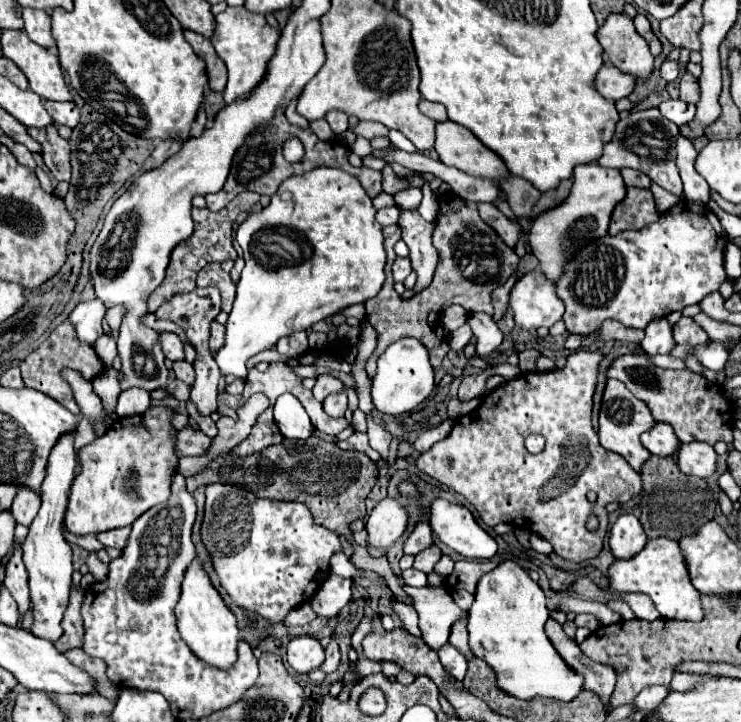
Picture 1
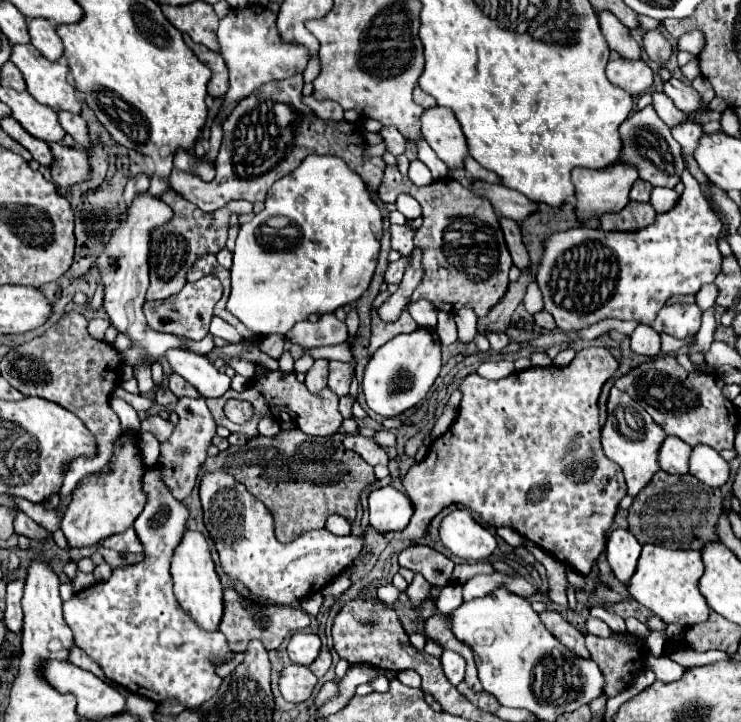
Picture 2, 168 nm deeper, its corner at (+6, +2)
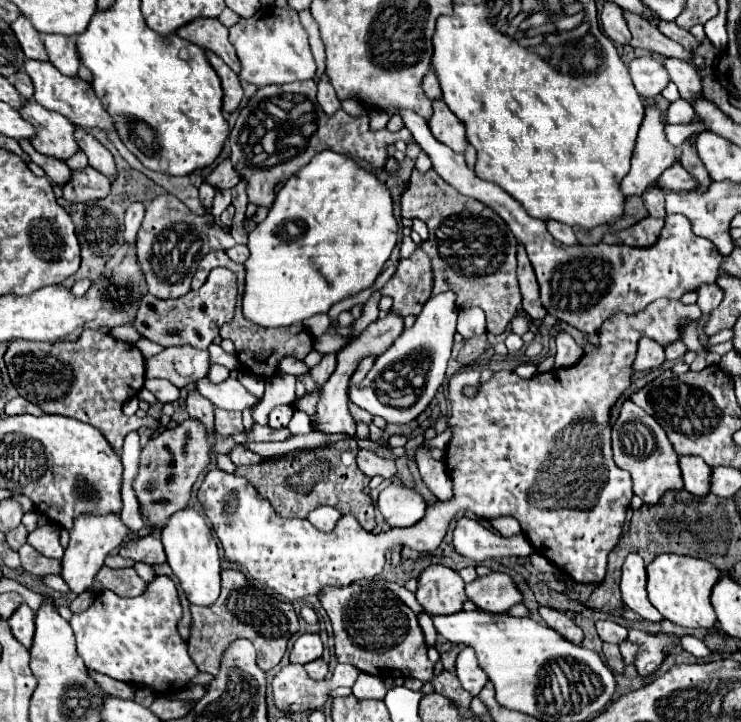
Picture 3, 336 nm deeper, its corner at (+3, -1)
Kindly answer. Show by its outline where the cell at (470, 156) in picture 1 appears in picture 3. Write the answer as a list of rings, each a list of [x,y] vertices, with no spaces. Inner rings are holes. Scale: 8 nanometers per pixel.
[[[432,101],[432,109],[434,109],[434,115],[428,121],[432,135],[452,151],[464,153],[468,147],[464,123],[446,107],[444,101]]]

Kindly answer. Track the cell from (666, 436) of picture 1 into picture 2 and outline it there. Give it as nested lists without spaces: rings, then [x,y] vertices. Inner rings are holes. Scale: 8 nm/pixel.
[[[667,436],[659,450],[659,464],[669,474],[687,474],[689,472],[689,456],[691,446],[675,436]]]

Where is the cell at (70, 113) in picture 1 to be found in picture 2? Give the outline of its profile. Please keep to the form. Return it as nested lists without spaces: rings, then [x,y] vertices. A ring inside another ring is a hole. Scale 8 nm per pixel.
[[[59,112],[59,122],[63,126],[63,130],[73,136],[73,140],[83,148],[89,150],[91,148],[91,140],[87,134],[87,122],[79,116],[79,114],[71,114],[71,112]]]

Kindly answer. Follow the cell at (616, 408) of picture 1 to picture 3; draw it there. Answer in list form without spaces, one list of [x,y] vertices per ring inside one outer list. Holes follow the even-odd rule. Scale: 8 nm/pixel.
[[[624,401],[620,415],[612,425],[612,449],[614,463],[628,471],[634,481],[634,493],[644,503],[658,503],[668,489],[682,489],[682,475],[678,469],[678,455],[670,445],[664,429],[644,409],[632,401]]]

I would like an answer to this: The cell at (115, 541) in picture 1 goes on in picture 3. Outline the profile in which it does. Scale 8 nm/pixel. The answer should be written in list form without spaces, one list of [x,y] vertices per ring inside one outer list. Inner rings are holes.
[[[154,535],[130,539],[126,545],[120,547],[120,555],[122,557],[130,557],[134,561],[144,561],[148,565],[164,563],[166,561],[162,541],[158,537],[154,537]]]

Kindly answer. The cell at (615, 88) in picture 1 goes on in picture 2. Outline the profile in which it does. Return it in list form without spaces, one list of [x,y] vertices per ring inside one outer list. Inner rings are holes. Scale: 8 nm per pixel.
[[[619,58],[607,64],[607,78],[615,86],[631,92],[633,96],[645,94],[653,86],[653,70],[645,60]]]

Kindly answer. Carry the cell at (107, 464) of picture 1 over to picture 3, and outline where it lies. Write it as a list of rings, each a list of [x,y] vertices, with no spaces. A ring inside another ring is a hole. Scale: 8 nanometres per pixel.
[[[82,513],[82,517],[78,515],[70,529],[70,545],[66,547],[66,553],[62,559],[62,573],[60,573],[70,585],[70,591],[74,593],[86,591],[94,583],[94,577],[98,569],[104,565],[106,555],[112,549],[116,549],[128,535],[130,535],[130,529],[124,525],[120,513],[104,513],[104,515]]]

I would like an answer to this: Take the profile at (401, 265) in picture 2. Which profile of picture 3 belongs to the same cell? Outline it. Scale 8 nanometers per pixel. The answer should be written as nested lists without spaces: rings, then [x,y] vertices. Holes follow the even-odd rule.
[[[418,247],[408,259],[400,259],[396,273],[380,289],[382,295],[394,299],[392,311],[398,315],[418,315],[422,305],[428,301],[432,289],[432,269],[428,255]]]

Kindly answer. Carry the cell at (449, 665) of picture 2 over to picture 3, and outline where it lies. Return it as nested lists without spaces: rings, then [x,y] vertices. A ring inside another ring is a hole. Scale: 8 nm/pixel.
[[[464,647],[460,653],[458,653],[458,659],[456,659],[456,675],[462,683],[462,687],[466,691],[470,691],[472,695],[476,695],[482,685],[488,681],[488,677],[482,673],[478,661],[476,661],[476,655],[470,647]]]

